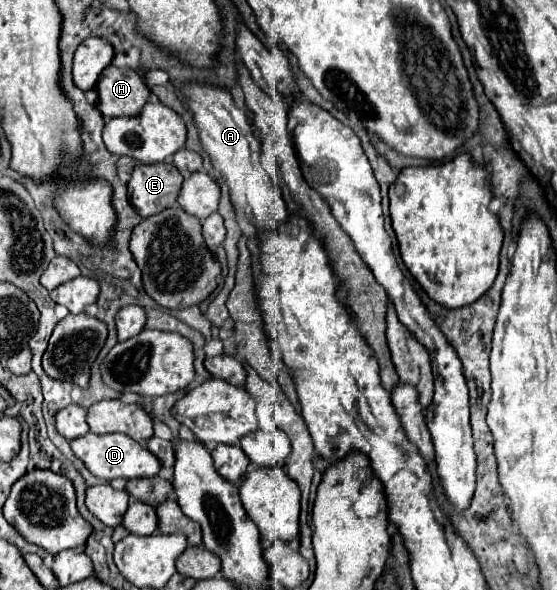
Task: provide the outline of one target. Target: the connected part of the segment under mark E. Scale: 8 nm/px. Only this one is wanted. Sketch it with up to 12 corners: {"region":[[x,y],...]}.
{"region":[[169,161],[139,163],[129,201],[141,217],[177,201],[183,175]]}

